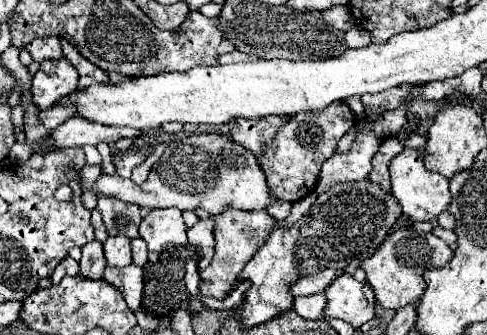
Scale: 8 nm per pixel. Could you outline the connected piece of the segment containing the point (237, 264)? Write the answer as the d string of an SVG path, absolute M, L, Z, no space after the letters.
M228 208L228 212L222 212L220 216L216 216L214 222L216 222L216 228L214 228L216 254L214 254L210 266L204 272L200 272L200 292L204 296L222 300L236 284L236 278L244 270L248 260L258 252L258 248L264 244L264 240L268 240L276 222L266 210L240 212L234 208Z

